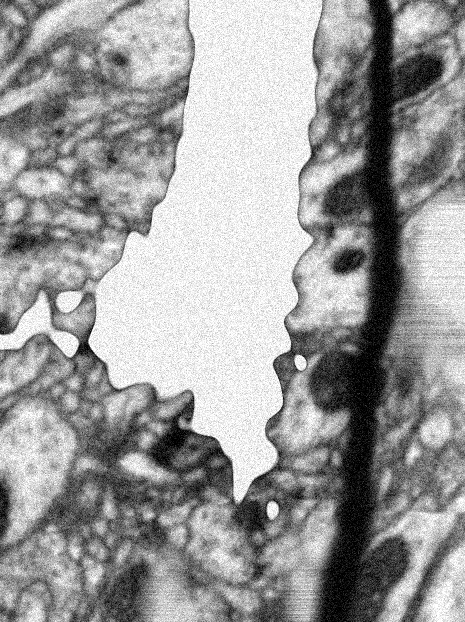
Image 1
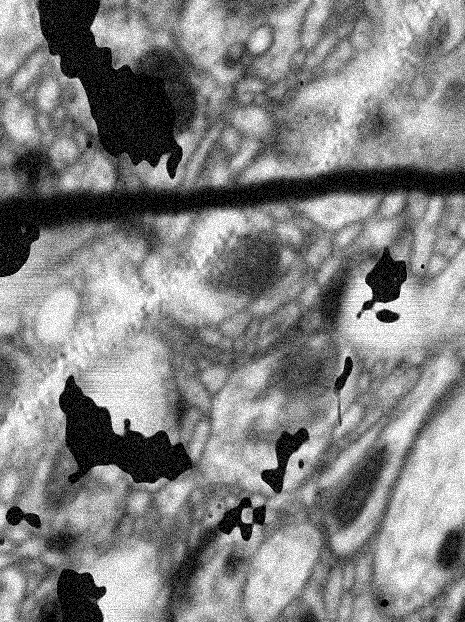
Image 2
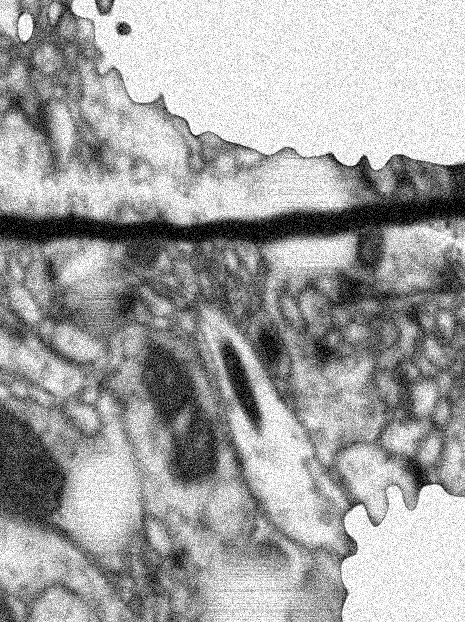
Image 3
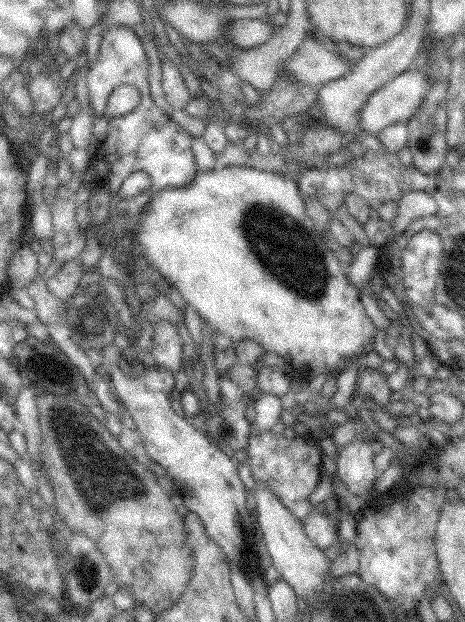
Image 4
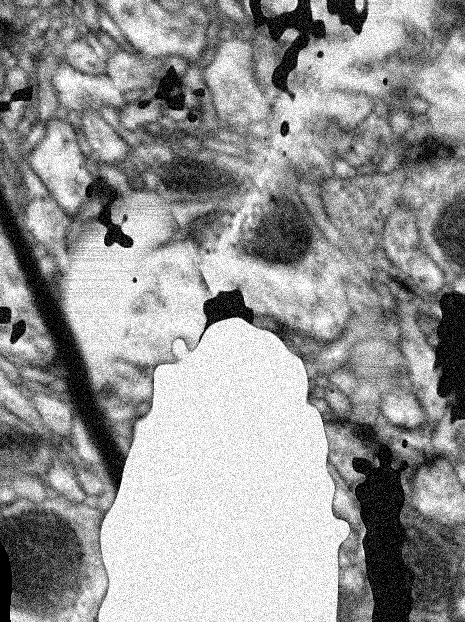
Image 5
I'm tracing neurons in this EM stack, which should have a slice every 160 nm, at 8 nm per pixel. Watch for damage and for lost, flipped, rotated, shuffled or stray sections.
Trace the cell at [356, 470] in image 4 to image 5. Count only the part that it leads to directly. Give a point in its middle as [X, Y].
[399, 408]

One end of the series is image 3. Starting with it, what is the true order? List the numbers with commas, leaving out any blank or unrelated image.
3, 4, 5, 1, 2

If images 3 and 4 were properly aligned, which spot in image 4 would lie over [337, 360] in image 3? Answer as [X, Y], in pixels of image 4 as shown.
[288, 440]

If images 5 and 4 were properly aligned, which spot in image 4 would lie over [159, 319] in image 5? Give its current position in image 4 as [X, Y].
[169, 234]

